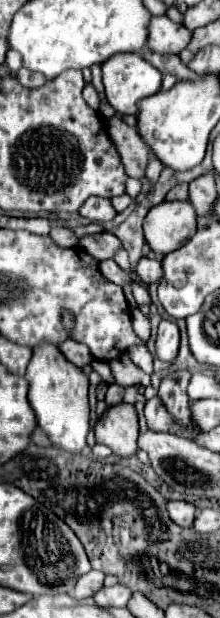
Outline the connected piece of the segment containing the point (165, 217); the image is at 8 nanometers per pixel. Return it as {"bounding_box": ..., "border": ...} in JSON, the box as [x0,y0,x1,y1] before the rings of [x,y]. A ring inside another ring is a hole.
{"bounding_box":[144,200,196,254],"border":[[[190,200],[162,202],[144,220],[144,236],[156,254],[168,254],[184,246],[196,234],[196,214]]]}

